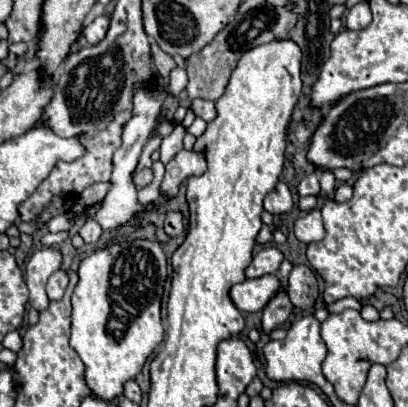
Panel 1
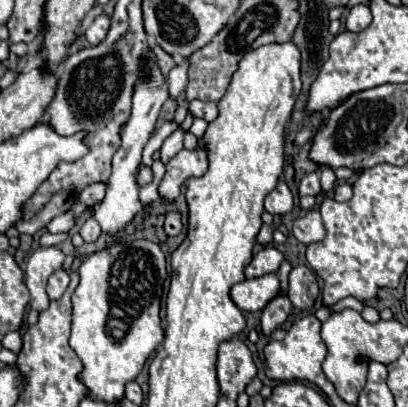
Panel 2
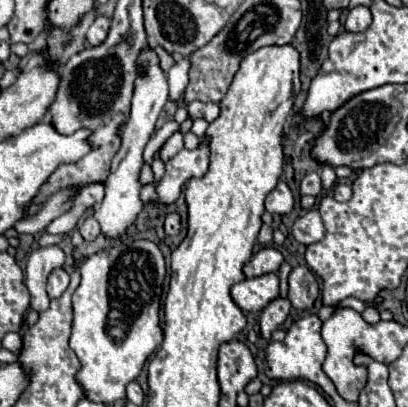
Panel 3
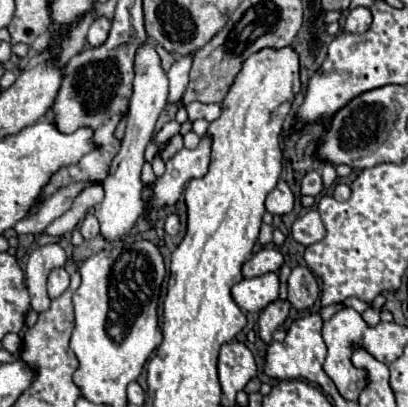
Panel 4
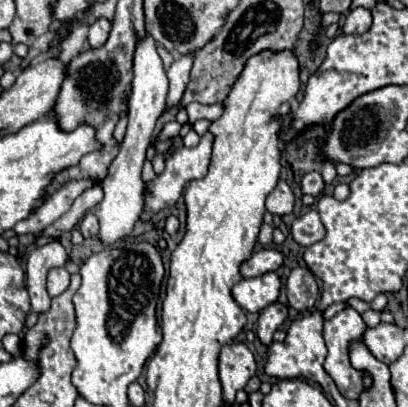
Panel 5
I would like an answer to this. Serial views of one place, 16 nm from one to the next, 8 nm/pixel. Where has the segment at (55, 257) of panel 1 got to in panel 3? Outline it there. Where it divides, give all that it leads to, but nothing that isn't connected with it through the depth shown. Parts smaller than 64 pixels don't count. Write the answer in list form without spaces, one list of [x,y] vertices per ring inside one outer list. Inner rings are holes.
[[[60,246],[36,248],[26,264],[26,286],[30,290],[32,310],[48,310],[50,298],[46,294],[46,280],[52,270],[64,266],[64,250]]]

